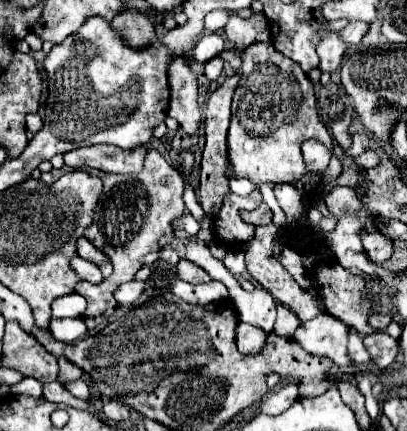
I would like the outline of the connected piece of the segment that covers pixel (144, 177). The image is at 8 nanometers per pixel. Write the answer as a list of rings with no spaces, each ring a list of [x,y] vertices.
[[[153,147],[147,149],[145,167],[137,175],[137,181],[141,183],[141,187],[145,191],[147,203],[143,203],[143,197],[137,197],[137,191],[123,187],[123,185],[127,185],[129,177],[121,177],[117,173],[105,173],[105,171],[97,171],[97,177],[101,177],[101,181],[103,181],[103,199],[101,199],[103,205],[97,205],[93,225],[85,231],[85,237],[97,249],[107,253],[107,257],[111,259],[111,265],[113,265],[113,275],[109,279],[105,279],[103,283],[92,284],[81,280],[75,285],[75,293],[83,295],[87,299],[87,311],[83,315],[87,329],[95,329],[95,327],[107,323],[115,315],[119,303],[115,301],[115,297],[111,297],[113,291],[117,289],[117,285],[123,285],[133,279],[133,275],[141,267],[143,255],[161,251],[165,245],[169,245],[175,239],[171,221],[175,217],[179,217],[185,209],[183,197],[181,197],[183,195],[181,173],[173,165],[169,165],[161,157],[161,153]]]

